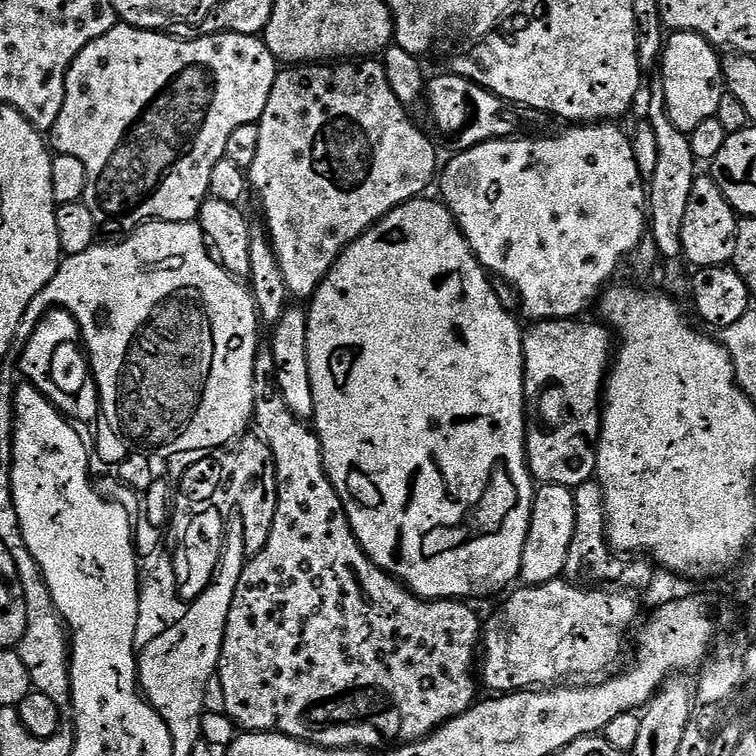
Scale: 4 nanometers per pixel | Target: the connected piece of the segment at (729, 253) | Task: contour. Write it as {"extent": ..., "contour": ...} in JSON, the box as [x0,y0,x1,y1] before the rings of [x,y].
{"extent":[682,175,738,269],"contour":[[[697,175],[694,186],[690,186],[690,202],[686,205],[686,219],[682,222],[682,256],[686,261],[693,264],[693,269],[718,268],[731,265],[734,258],[734,246],[736,245],[736,226],[738,223],[738,213],[732,209],[730,202],[722,194],[722,190],[717,186],[711,175]]]}

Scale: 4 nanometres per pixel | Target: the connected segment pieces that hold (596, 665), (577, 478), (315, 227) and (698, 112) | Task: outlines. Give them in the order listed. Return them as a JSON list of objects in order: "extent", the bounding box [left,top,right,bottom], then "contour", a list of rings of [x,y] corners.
[{"extent":[478,578,636,693],"contour":[[[563,578],[545,584],[520,586],[516,590],[505,602],[504,608],[498,609],[482,628],[482,663],[478,672],[482,677],[483,687],[485,684],[489,693],[536,690],[541,686],[556,686],[561,682],[592,682],[617,667],[615,664],[624,656],[628,631],[636,620],[636,600],[631,596],[631,591],[616,592],[620,590],[577,586],[569,584]]]},{"extent":[523,318,614,488],"contour":[[[588,318],[571,320],[542,320],[531,325],[532,329],[523,333],[524,338],[524,441],[528,451],[528,468],[533,481],[540,484],[557,484],[567,488],[577,488],[582,482],[596,475],[596,449],[600,447],[600,421],[602,419],[602,393],[606,387],[606,377],[610,371],[610,361],[614,356],[614,336],[603,323],[591,324]]]},{"extent":[246,58,438,301],"contour":[[[364,58],[359,62],[312,62],[307,66],[288,66],[283,70],[277,71],[276,81],[274,82],[274,90],[270,90],[270,102],[266,102],[266,110],[258,122],[260,125],[260,129],[258,130],[258,155],[255,156],[252,167],[247,169],[246,175],[251,191],[253,193],[256,191],[257,194],[260,195],[260,204],[262,207],[264,207],[265,218],[268,219],[268,224],[266,223],[268,239],[271,240],[274,250],[278,254],[278,266],[282,266],[282,278],[286,278],[286,286],[288,287],[288,291],[293,297],[295,297],[295,299],[296,296],[298,299],[304,301],[307,301],[309,298],[311,298],[318,290],[318,286],[321,284],[321,282],[327,278],[328,271],[335,266],[336,259],[339,258],[339,256],[343,254],[346,249],[348,249],[348,245],[356,241],[356,239],[358,239],[358,237],[360,237],[367,228],[371,228],[373,224],[377,224],[377,222],[379,222],[383,216],[393,212],[398,205],[404,204],[408,200],[414,200],[423,197],[425,193],[427,193],[424,191],[426,191],[431,184],[433,187],[434,181],[438,176],[438,164],[436,168],[436,148],[431,144],[430,141],[428,141],[427,134],[424,133],[423,130],[420,129],[410,117],[408,117],[408,114],[410,114],[409,109],[405,107],[404,104],[398,100],[398,98],[395,97],[394,92],[390,88],[390,81],[387,78],[387,72],[384,69],[383,63],[376,58]]]},{"extent":[658,32,726,132],"contour":[[[672,32],[665,39],[658,76],[664,82],[670,122],[683,132],[693,132],[698,125],[706,122],[706,118],[714,116],[718,102],[722,102],[726,94],[721,53],[705,36],[696,32]]]}]

